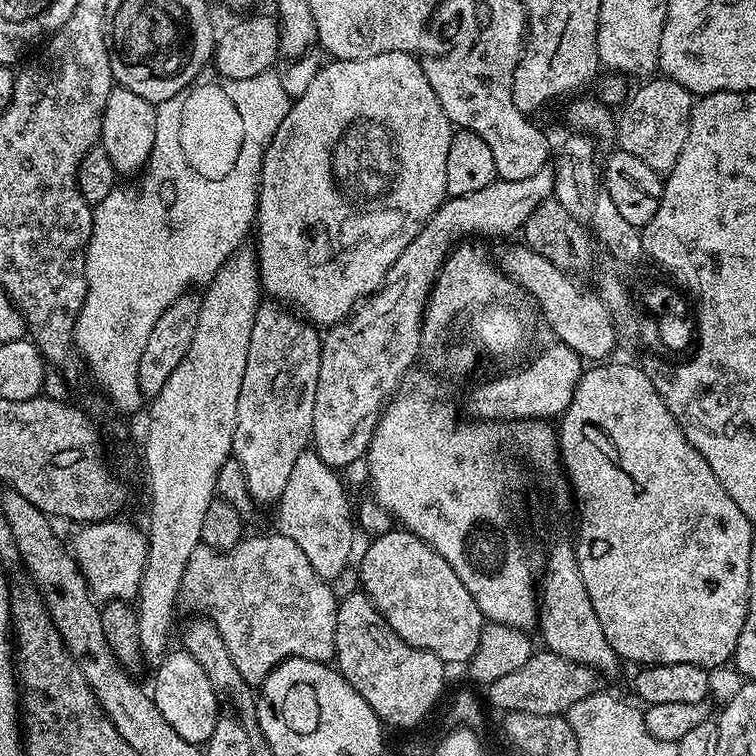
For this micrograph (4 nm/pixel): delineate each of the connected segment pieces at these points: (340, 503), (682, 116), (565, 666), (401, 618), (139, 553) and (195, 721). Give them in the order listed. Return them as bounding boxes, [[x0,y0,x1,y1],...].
[[275,446,354,581],[614,78,694,174],[487,651,598,716],[359,530,486,665],[70,518,148,601],[150,650,222,745]]

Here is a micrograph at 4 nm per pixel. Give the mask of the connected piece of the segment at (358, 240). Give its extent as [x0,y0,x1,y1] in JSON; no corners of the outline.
[254,52,454,326]

